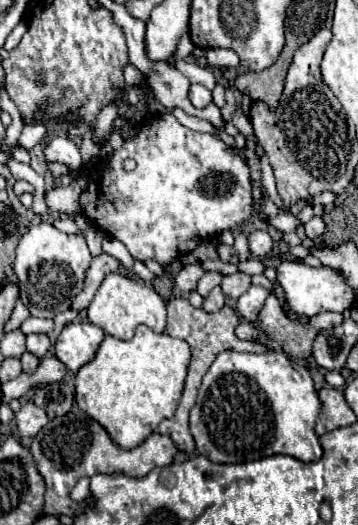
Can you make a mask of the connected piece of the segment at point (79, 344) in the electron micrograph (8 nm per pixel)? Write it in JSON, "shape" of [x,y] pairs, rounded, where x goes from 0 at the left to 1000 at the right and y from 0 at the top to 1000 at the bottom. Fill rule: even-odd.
{"shape":[[[190,615],[156,646],[151,672],[196,707],[212,710],[229,695],[240,695],[263,680],[285,646],[291,630],[274,619]]]}

